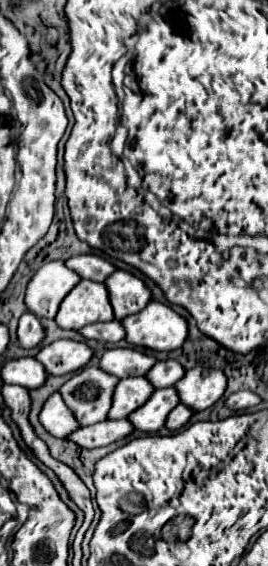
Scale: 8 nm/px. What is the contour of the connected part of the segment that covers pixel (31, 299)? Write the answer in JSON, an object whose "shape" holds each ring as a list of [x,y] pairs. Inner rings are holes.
{"shape":[[[53,260],[41,266],[29,280],[25,304],[39,318],[55,318],[61,300],[77,286],[81,276],[65,266],[63,260]]]}

